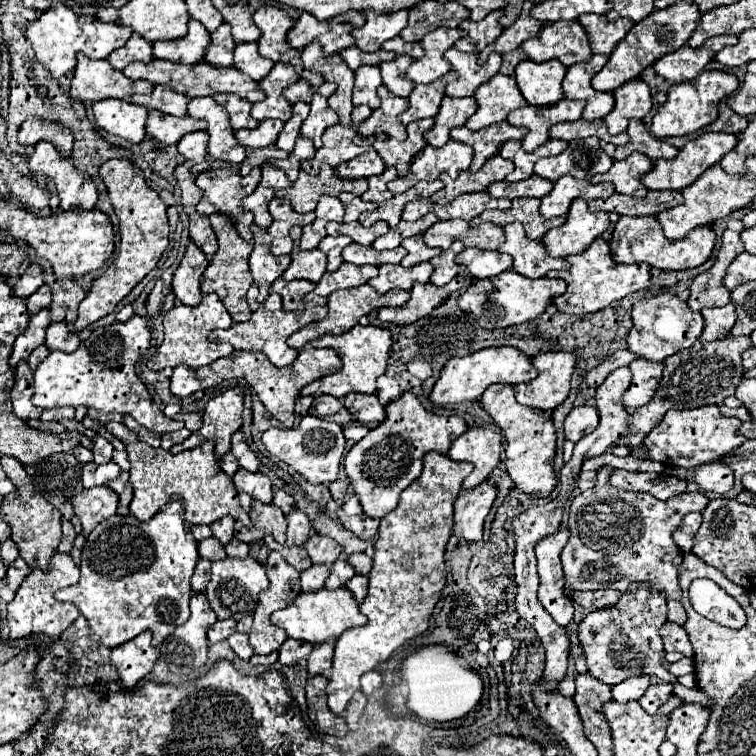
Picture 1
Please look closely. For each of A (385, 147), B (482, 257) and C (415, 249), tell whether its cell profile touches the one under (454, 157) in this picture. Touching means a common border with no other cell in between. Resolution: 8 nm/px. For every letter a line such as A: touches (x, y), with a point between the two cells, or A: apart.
A: touches (412, 160)
B: apart
C: apart

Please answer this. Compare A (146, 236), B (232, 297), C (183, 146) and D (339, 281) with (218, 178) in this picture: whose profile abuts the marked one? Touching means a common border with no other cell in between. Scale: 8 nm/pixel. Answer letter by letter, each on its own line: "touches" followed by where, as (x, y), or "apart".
A: apart
B: touches (233, 224)
C: touches (206, 168)
D: apart

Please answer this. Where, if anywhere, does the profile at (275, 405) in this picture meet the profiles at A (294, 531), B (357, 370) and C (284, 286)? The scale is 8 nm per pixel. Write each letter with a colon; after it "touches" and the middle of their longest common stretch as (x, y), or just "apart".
A: apart
B: touches (326, 374)
C: apart

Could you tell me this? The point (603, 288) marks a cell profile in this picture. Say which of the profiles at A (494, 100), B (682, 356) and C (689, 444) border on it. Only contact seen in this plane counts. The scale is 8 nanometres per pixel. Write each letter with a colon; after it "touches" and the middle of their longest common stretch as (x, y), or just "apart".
A: apart
B: apart
C: apart

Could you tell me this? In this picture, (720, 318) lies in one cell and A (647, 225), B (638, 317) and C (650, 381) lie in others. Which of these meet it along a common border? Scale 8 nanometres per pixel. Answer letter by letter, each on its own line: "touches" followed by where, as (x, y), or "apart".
A: apart
B: touches (703, 325)
C: apart

